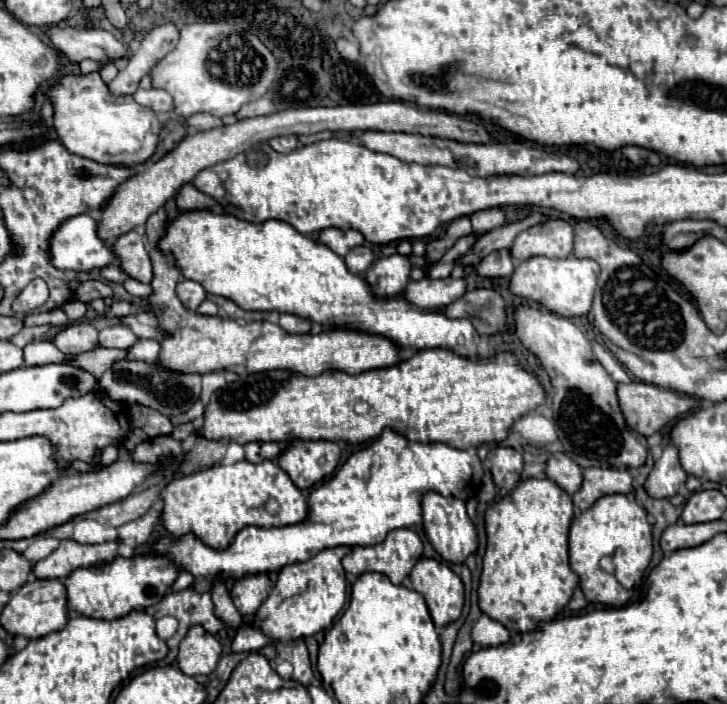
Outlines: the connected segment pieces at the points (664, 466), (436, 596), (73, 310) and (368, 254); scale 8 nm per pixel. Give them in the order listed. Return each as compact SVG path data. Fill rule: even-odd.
M666 446L664 454L656 460L644 486L648 494L654 498L672 498L678 494L680 486L686 484L686 480L688 480L688 474L682 470L678 448Z
M420 558L410 572L410 582L412 588L424 596L436 626L442 628L460 618L464 606L464 586L444 562Z
M68 302L68 304L70 306L64 308L66 314L68 314L68 318L70 320L82 320L84 318L84 312L86 312L86 306L82 302Z
M354 246L344 258L346 258L346 268L354 270L354 274L366 272L374 262L374 254L368 246Z

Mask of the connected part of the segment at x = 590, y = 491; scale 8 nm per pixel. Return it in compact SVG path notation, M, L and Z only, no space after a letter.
M586 468L582 488L572 496L572 500L578 510L588 510L598 498L608 494L634 496L636 486L632 474L616 468Z

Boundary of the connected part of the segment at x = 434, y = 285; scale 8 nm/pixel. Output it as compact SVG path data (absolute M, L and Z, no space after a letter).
M444 278L444 280L410 280L404 298L412 306L418 308L444 308L456 298L460 298L466 292L466 282L462 278Z

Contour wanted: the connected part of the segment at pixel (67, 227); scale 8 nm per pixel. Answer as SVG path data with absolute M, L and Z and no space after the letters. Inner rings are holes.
M78 214L62 222L62 226L58 226L58 230L54 230L50 238L50 262L60 270L88 272L92 268L108 266L112 260L116 260L116 256L106 246L106 242L96 236L96 220L86 214Z

